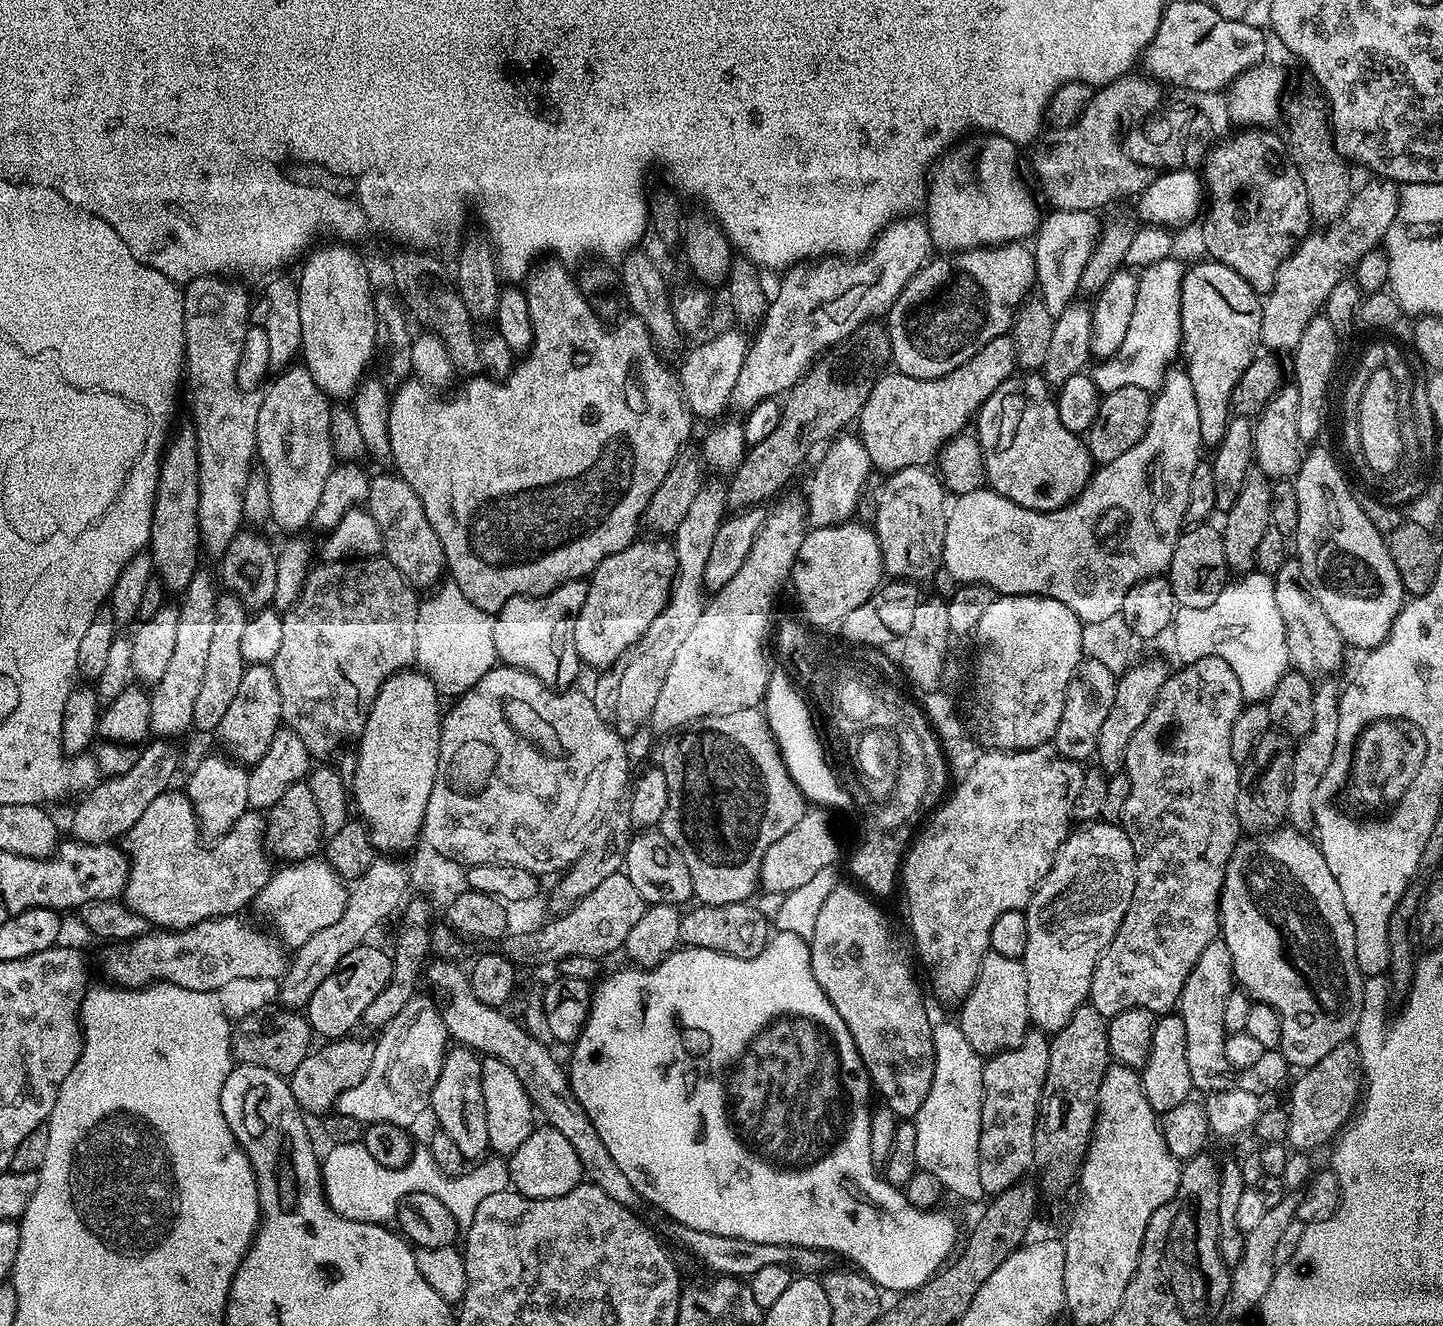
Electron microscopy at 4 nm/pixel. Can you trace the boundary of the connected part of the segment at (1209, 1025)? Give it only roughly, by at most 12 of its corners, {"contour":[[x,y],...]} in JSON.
{"contour":[[1223,938],[1198,954],[1178,1005],[1197,1093],[1261,1098],[1290,1073],[1279,1050],[1226,1062],[1222,1013],[1234,991]]}

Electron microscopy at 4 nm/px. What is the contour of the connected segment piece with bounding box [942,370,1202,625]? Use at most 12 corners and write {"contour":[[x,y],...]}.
{"contour":[[1187,371],[1076,499],[947,509],[957,585],[1081,624],[1167,573],[1202,463]]}

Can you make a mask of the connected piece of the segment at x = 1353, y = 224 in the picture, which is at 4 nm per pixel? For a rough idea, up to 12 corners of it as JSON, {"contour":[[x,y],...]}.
{"contour":[[1400,188],[1355,189],[1262,300],[1260,344],[1295,350],[1330,290],[1383,245]]}

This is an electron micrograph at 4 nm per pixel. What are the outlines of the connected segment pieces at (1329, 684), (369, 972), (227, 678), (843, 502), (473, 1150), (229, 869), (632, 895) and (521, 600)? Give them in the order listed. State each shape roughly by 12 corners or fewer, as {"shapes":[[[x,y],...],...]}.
{"shapes":[[[1324,678],[1312,693],[1312,725],[1292,754],[1287,823],[1314,826],[1316,780],[1338,743],[1341,685]],[[365,942],[314,990],[308,1025],[349,1035],[392,980],[393,957]],[[217,595],[192,728],[215,733],[246,667],[249,610]],[[859,435],[823,449],[806,495],[812,528],[849,523],[873,471]],[[449,1047],[430,1101],[465,1161],[489,1151],[481,1057]],[[183,791],[126,837],[123,903],[160,930],[235,916],[270,882],[265,817],[213,848]],[[624,871],[502,951],[513,964],[605,958],[642,918]],[[588,580],[510,598],[494,616],[501,665],[577,683],[574,622]]]}

